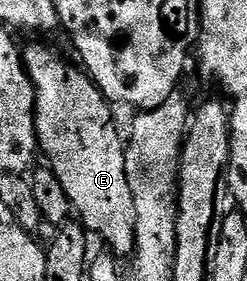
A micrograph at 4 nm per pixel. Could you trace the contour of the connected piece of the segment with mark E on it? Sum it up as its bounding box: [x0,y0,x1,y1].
[26,48,136,253]

